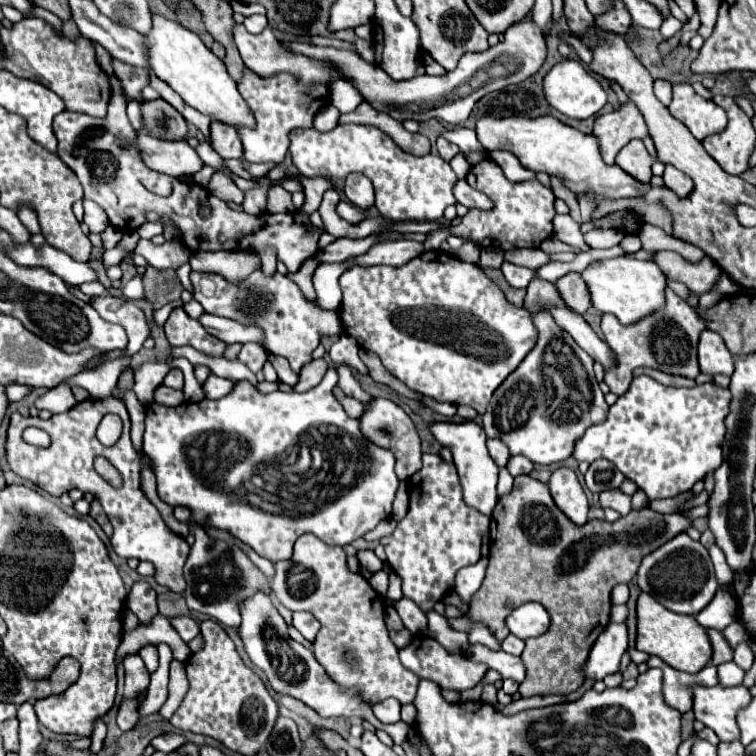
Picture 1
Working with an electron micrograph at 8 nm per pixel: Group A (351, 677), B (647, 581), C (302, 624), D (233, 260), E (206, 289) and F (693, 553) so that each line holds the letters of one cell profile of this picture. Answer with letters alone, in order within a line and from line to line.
A
B F
C
D
E

